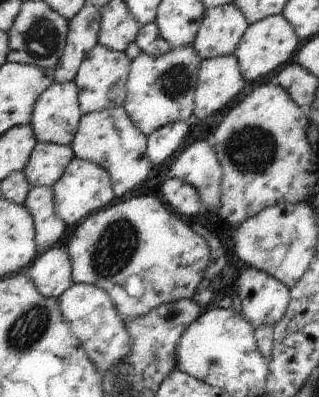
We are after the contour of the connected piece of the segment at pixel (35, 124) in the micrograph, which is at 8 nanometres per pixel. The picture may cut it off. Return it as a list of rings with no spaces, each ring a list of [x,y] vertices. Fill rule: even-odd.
[[[53,83],[36,100],[30,125],[38,141],[70,145],[82,116],[76,84]]]

